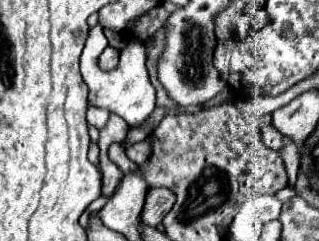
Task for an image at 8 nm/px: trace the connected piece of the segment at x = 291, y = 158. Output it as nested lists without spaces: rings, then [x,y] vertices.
[[[283,138],[283,142],[285,142],[285,152],[281,156],[283,156],[285,168],[287,168],[287,174],[289,174],[289,182],[295,184],[297,182],[297,172],[299,172],[299,150],[291,140]]]

